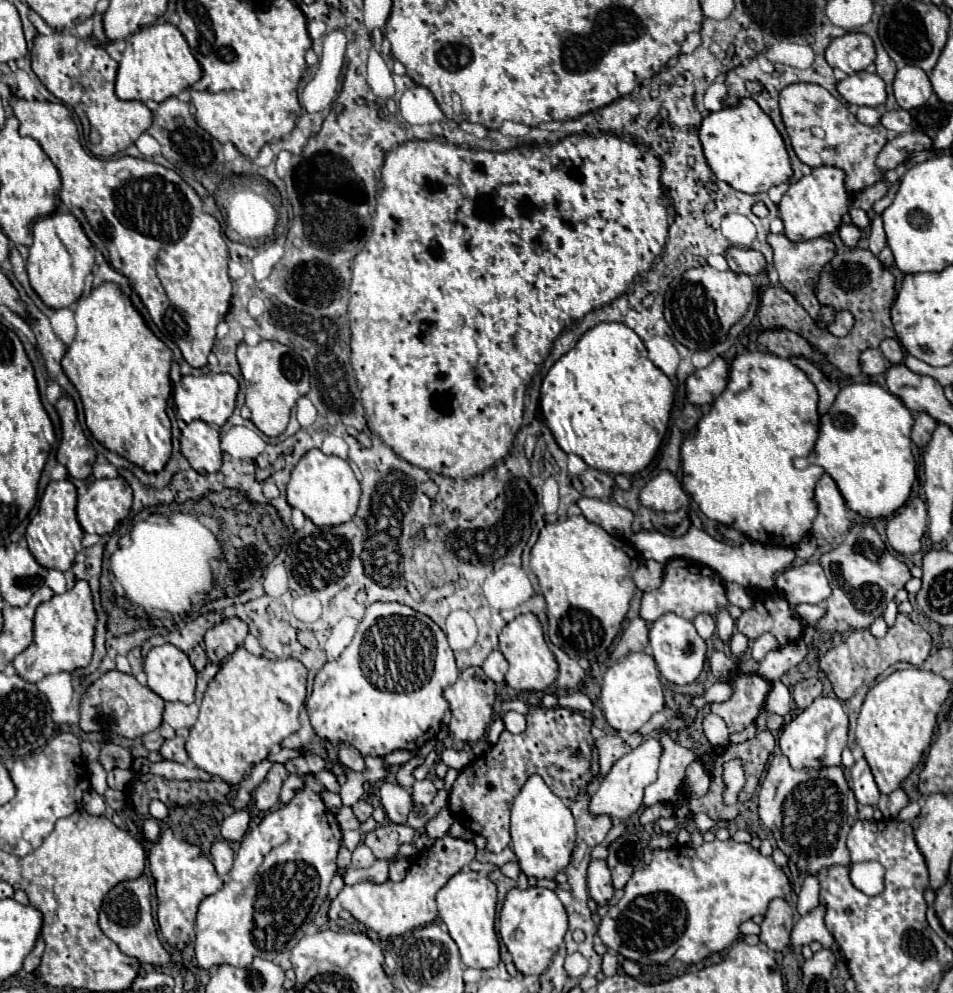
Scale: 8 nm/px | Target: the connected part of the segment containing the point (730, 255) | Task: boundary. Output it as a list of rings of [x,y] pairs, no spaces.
[[[729,248],[725,254],[729,266],[733,272],[737,274],[761,274],[767,266],[763,254],[759,254],[757,250],[749,250],[749,248]]]

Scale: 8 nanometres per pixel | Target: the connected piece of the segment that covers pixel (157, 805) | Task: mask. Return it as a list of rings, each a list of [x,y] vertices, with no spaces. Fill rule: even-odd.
[[[152,800],[149,803],[149,814],[154,819],[158,820],[167,820],[167,816],[169,815],[169,811],[167,806],[159,800]]]

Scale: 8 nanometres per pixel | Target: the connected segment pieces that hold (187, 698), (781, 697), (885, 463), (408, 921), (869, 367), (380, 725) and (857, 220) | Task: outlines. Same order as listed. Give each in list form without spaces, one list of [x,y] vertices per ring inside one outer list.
[[[173,644],[155,646],[145,656],[147,686],[165,702],[191,704],[195,700],[197,672],[185,652]]]
[[[773,682],[765,696],[765,710],[771,714],[789,714],[791,710],[791,692],[783,682]]]
[[[869,382],[849,384],[841,388],[829,412],[821,416],[819,440],[809,456],[809,462],[821,466],[837,482],[851,510],[867,518],[891,516],[909,498],[911,484],[917,478],[915,458],[911,452],[911,438],[909,438],[911,426],[913,426],[913,416],[895,394],[881,388],[879,384],[869,384]]]
[[[443,836],[435,840],[435,844],[425,850],[425,854],[421,852],[411,862],[411,868],[407,870],[407,876],[401,882],[387,880],[383,884],[363,882],[355,886],[345,886],[339,892],[339,896],[331,902],[329,918],[337,918],[341,910],[347,910],[357,922],[377,932],[381,940],[397,938],[413,928],[427,926],[437,918],[437,906],[435,906],[437,890],[445,886],[451,876],[455,876],[461,870],[467,870],[467,866],[475,858],[475,850],[477,848],[473,842],[463,842],[459,838]]]
[[[865,350],[861,354],[861,370],[869,376],[877,376],[885,372],[885,358],[881,350]]]
[[[397,602],[371,604],[359,622],[351,644],[315,676],[313,694],[307,702],[311,726],[319,738],[333,744],[349,744],[363,756],[387,756],[397,748],[419,750],[439,732],[441,718],[449,708],[443,690],[451,686],[457,676],[459,670],[455,666],[453,650],[447,644],[447,636],[431,618]]]
[[[851,208],[851,210],[849,210],[849,214],[851,214],[853,224],[855,224],[855,226],[859,226],[859,228],[867,228],[867,226],[871,224],[871,220],[869,220],[869,216],[867,216],[867,212],[865,212],[865,210]]]

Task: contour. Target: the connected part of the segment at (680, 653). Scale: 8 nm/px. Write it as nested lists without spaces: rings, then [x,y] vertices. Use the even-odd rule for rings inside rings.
[[[665,614],[663,618],[659,618],[651,630],[649,630],[649,640],[653,646],[653,658],[657,662],[657,668],[661,672],[661,676],[665,680],[669,680],[671,684],[691,684],[699,678],[703,666],[705,666],[705,656],[707,656],[707,644],[705,640],[697,634],[695,626],[677,616],[677,614]]]

